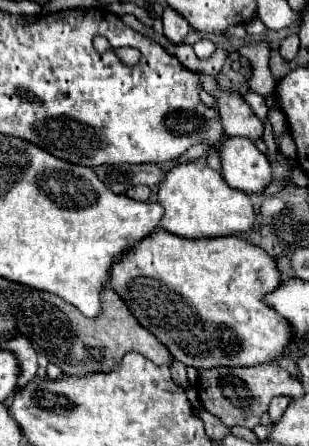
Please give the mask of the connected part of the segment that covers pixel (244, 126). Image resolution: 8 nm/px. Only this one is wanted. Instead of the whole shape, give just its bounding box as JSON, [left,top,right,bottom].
[198,74,264,140]

